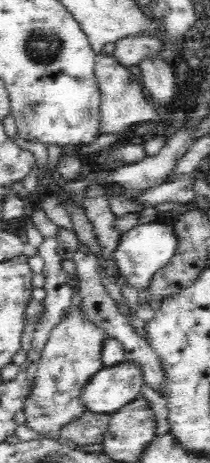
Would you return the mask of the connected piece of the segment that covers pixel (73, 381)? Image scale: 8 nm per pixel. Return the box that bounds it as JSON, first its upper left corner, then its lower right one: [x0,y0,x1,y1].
[25,306,108,435]

